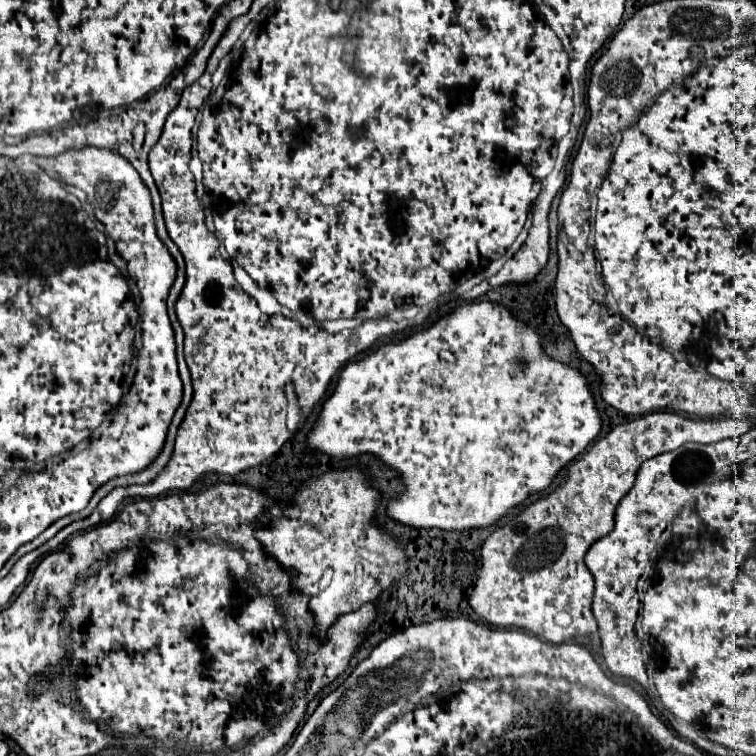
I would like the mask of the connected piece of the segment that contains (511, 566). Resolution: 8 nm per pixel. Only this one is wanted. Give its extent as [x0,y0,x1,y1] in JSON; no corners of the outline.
[469,412,755,644]

